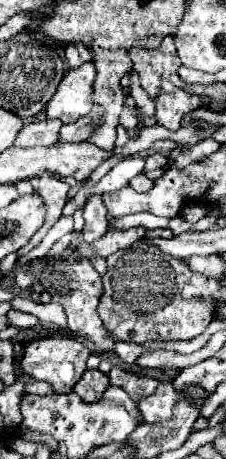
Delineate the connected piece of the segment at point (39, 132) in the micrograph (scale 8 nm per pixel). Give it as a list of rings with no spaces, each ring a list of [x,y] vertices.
[[[36,120],[26,124],[16,138],[16,146],[50,146],[58,140],[60,120]]]

